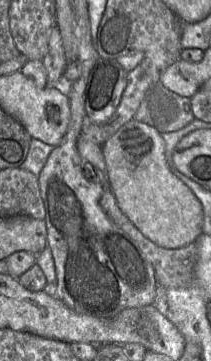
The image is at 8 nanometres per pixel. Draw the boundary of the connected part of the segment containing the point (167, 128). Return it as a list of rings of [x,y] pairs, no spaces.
[[[160,81],[149,88],[133,117],[160,133],[177,131],[194,118],[190,98],[169,90]]]

